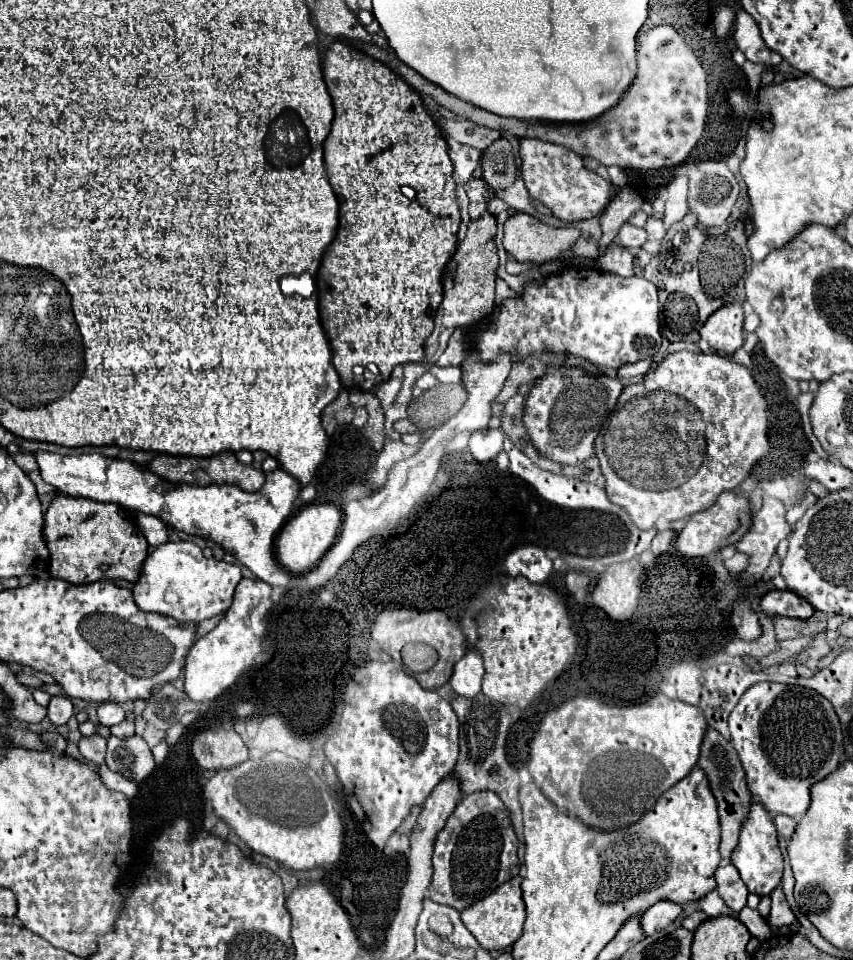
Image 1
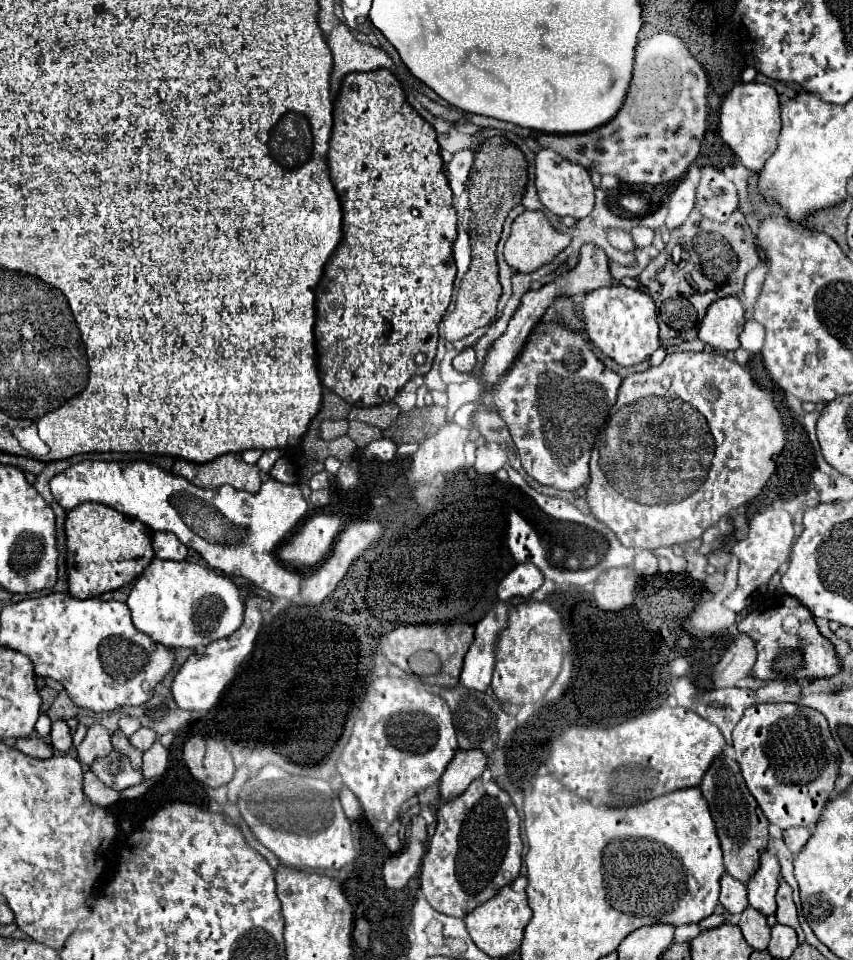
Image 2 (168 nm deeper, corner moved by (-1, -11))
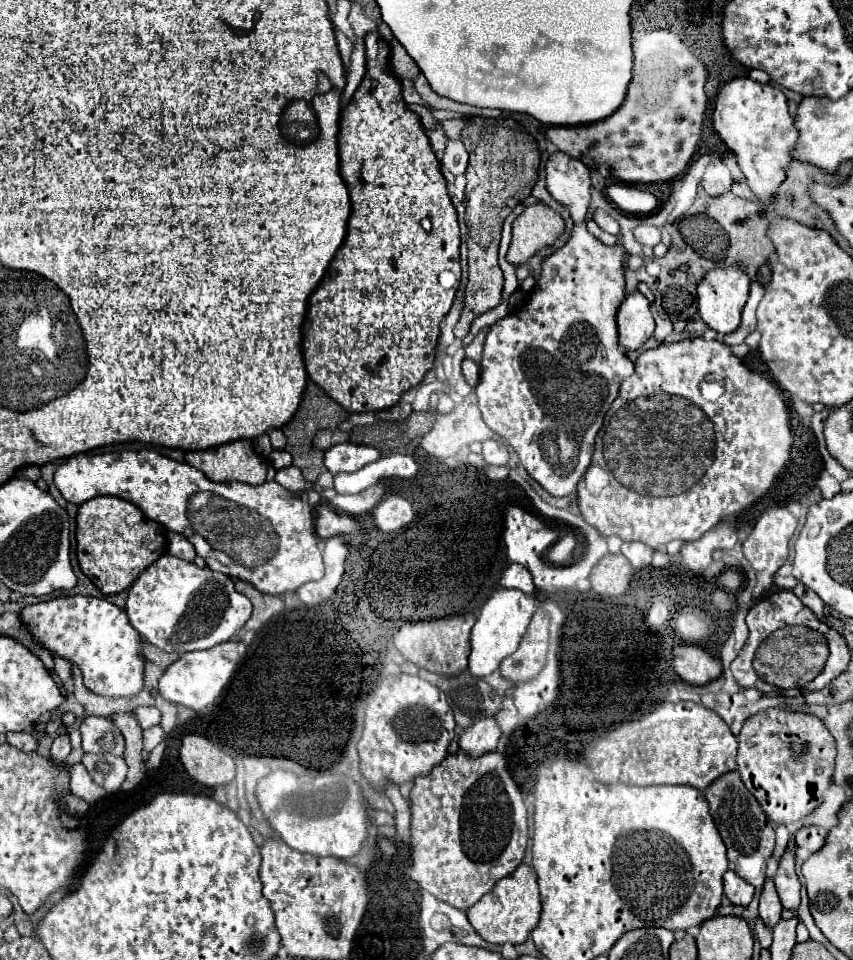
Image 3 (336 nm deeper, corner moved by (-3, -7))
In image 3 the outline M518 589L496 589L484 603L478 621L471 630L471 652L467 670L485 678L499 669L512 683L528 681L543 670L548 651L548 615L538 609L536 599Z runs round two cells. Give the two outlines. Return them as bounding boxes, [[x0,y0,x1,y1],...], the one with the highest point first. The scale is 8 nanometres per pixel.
[[467,589,536,678],[499,609,548,683]]

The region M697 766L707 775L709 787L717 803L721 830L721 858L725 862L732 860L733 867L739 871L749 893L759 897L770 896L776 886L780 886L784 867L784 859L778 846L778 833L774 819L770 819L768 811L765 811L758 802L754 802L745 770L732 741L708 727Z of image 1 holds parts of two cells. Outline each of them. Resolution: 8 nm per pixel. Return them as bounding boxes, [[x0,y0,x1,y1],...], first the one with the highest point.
[[697,727,754,862],[732,802,784,897]]

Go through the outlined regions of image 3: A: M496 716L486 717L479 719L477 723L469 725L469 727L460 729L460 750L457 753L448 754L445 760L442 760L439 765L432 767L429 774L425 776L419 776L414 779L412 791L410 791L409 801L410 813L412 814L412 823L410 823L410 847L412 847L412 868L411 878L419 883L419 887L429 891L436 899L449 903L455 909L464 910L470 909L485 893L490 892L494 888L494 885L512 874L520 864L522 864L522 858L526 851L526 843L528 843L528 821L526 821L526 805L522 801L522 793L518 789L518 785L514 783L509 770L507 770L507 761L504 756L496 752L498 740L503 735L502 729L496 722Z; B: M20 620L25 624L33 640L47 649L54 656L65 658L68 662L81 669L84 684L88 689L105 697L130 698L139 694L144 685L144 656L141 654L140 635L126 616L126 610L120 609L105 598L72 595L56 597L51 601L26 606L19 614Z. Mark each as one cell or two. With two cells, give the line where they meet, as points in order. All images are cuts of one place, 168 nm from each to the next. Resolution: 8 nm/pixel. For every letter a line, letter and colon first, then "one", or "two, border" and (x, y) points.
A: two, border (460, 749), (462, 748), (472, 756), (477, 756), (491, 750), (495, 751)
B: one

